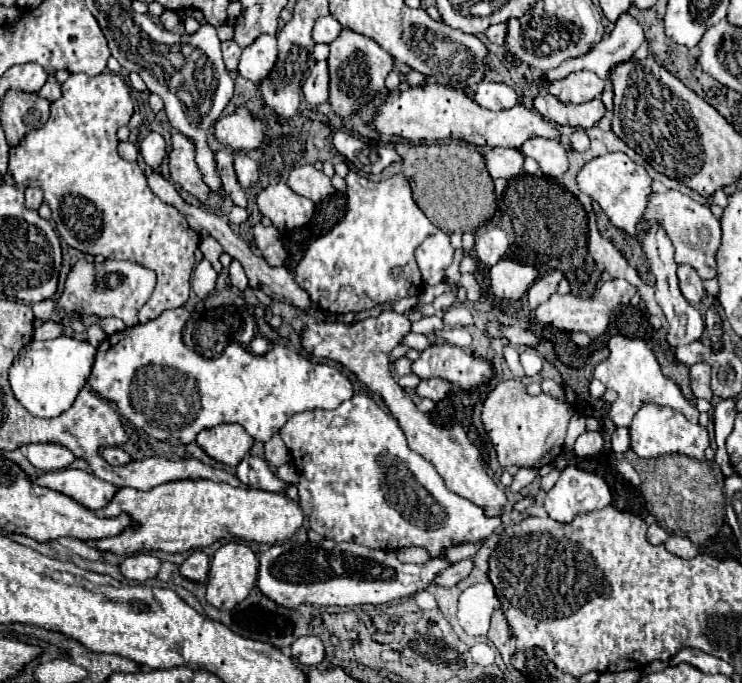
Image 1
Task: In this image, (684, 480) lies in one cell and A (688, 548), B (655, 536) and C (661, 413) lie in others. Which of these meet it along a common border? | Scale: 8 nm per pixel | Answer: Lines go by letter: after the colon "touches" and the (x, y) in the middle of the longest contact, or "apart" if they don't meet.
A: touches (686, 536)
B: touches (663, 528)
C: touches (665, 454)

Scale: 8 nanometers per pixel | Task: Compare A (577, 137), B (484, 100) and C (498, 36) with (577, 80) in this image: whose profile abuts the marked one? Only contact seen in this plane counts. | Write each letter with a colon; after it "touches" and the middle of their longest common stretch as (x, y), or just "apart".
A: apart
B: apart
C: apart

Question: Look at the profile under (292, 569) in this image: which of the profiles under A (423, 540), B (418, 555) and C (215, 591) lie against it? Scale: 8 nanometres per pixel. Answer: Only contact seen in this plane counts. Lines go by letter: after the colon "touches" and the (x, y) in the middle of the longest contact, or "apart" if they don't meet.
A: touches (358, 544)
B: touches (409, 562)
C: touches (257, 569)

